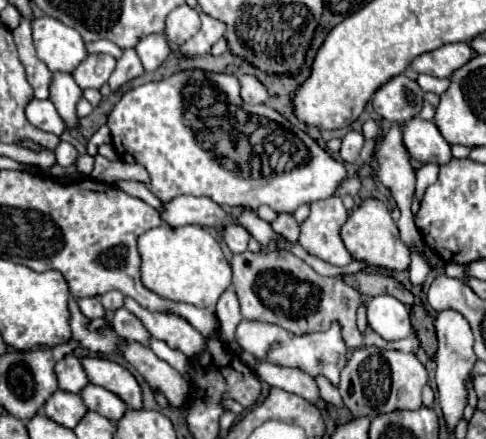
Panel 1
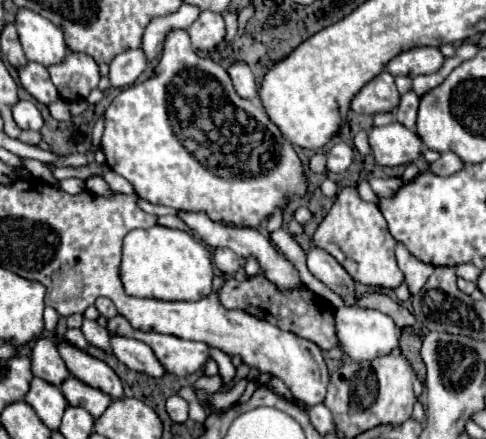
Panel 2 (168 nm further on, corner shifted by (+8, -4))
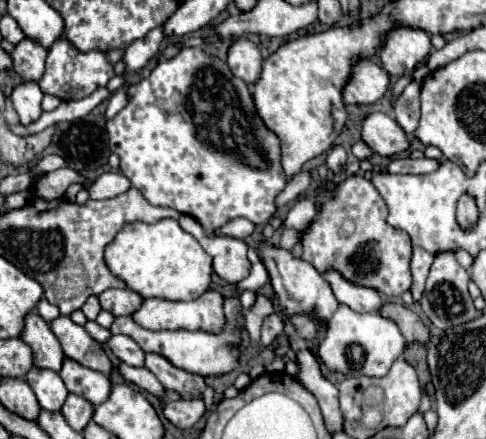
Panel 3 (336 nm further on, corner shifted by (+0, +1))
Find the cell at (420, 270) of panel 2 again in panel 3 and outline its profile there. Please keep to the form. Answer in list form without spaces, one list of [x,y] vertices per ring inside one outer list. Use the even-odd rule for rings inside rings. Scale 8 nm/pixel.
[[[414,247],[414,251],[412,251],[412,263],[410,263],[410,267],[412,267],[412,279],[414,279],[410,291],[412,291],[414,301],[420,301],[420,297],[422,297],[424,283],[428,279],[428,271],[430,271],[432,263],[434,263],[434,255],[432,253],[424,251],[422,247]]]

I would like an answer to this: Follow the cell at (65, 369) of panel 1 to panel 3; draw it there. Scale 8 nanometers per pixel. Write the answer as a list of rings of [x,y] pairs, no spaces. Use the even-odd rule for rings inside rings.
[[[32,311],[26,317],[26,325],[24,325],[20,339],[24,339],[24,343],[28,343],[32,347],[36,367],[52,369],[52,371],[62,369],[64,351],[56,339],[56,335],[52,333],[50,325],[36,311]]]

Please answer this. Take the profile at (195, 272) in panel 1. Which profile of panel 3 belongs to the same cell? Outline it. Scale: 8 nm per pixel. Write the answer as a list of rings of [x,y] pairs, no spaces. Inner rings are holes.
[[[160,219],[152,225],[126,225],[106,247],[106,265],[114,275],[126,281],[128,289],[142,297],[192,301],[212,283],[212,257],[202,249],[196,237],[180,227],[176,219]]]

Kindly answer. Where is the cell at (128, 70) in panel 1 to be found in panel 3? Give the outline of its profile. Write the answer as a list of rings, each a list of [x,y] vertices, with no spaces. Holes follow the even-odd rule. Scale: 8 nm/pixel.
[[[156,27],[144,39],[138,39],[136,43],[128,45],[124,49],[124,57],[122,57],[122,61],[126,63],[126,73],[142,71],[148,65],[148,59],[158,55],[162,39],[164,39],[162,27]]]

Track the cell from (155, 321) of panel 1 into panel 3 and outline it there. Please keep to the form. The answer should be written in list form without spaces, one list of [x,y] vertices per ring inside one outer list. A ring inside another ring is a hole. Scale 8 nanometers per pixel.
[[[230,297],[224,303],[232,305],[232,311],[226,311],[228,325],[218,335],[204,333],[204,331],[194,331],[194,333],[190,333],[190,331],[150,331],[150,329],[140,327],[138,323],[134,323],[132,317],[116,317],[112,327],[110,327],[110,331],[132,337],[144,351],[160,353],[172,365],[176,365],[176,367],[180,367],[184,371],[190,371],[190,373],[196,373],[196,375],[202,375],[202,377],[222,375],[222,373],[232,371],[238,365],[238,343],[240,343],[240,333],[238,333],[240,301],[236,297]]]

